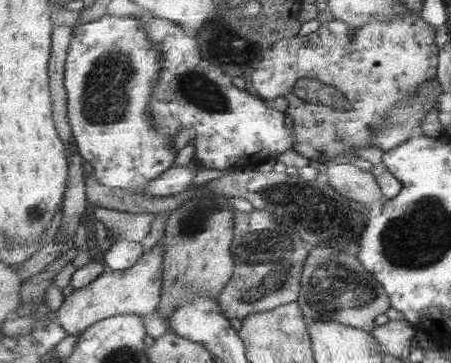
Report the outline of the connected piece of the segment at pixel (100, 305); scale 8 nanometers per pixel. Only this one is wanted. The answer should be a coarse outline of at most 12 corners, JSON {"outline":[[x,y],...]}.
{"outline":[[165,246],[67,295],[57,323],[77,339],[121,314],[152,314]]}

